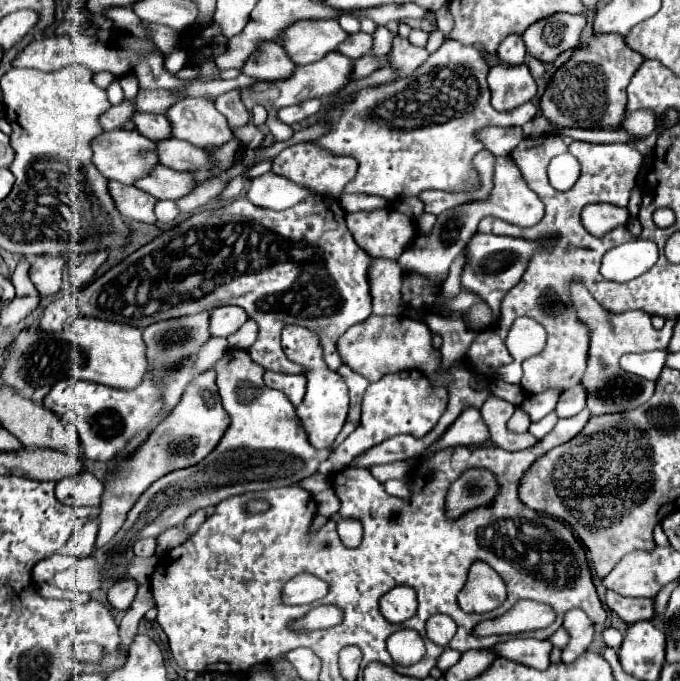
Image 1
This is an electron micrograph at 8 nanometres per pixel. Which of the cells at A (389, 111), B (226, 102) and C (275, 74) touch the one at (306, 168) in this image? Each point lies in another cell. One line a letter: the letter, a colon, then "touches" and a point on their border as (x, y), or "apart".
A: touches (341, 154)
B: apart
C: apart

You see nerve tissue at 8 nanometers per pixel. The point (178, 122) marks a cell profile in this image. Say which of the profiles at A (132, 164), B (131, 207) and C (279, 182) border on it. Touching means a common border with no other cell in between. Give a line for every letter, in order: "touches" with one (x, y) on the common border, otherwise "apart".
A: apart
B: apart
C: apart

